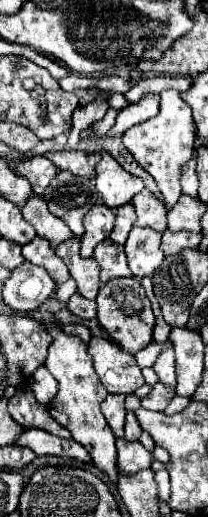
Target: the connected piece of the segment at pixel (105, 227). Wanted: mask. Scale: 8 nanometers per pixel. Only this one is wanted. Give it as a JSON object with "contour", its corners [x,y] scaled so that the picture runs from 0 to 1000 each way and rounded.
{"contour":[[[452,398],[413,414],[413,422],[404,422],[413,449],[394,456],[394,476],[385,476],[394,499],[442,499],[452,476],[529,456],[538,433],[548,433],[548,410],[510,398]]]}

